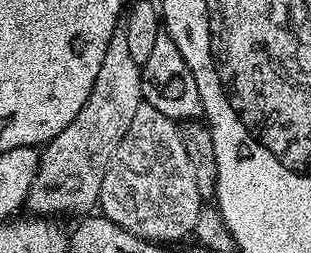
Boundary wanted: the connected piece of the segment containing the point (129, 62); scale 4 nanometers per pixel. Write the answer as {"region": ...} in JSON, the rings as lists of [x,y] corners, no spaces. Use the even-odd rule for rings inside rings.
{"region":[[[119,21],[112,37],[108,37],[108,49],[104,49],[104,61],[100,61],[100,73],[96,73],[96,85],[92,85],[84,109],[72,117],[68,129],[56,133],[56,137],[41,148],[25,210],[34,217],[58,217],[61,211],[78,217],[93,212],[112,153],[116,153],[120,137],[128,133],[132,116],[143,101],[142,69],[128,49],[125,22]]]}

